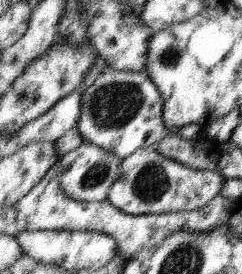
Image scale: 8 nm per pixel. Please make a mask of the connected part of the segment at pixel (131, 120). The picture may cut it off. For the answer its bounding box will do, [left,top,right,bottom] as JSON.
[78,67,203,160]

